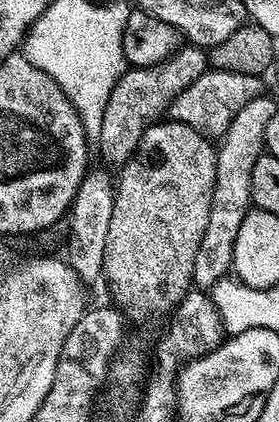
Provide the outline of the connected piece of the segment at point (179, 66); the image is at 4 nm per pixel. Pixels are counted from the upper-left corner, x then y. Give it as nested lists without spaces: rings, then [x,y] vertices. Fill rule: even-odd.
[[[194,45],[180,46],[178,51],[174,51],[172,55],[157,65],[131,67],[124,70],[123,76],[117,81],[117,85],[113,85],[113,93],[109,93],[109,105],[105,105],[105,117],[101,117],[101,133],[97,140],[100,153],[109,162],[116,163],[116,165],[126,163],[134,155],[135,150],[139,148],[141,137],[147,132],[148,127],[164,118],[167,106],[173,97],[189,85],[193,85],[193,81],[197,81],[197,77],[204,75],[207,70],[209,70],[208,52],[204,48]]]

